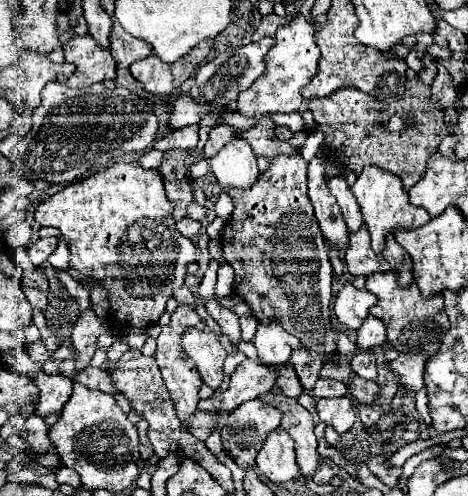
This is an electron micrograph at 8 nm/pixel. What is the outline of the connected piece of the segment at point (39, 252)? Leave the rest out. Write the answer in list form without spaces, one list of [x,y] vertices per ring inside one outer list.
[[[39,238],[29,246],[29,258],[35,266],[41,266],[55,248],[57,248],[57,238]]]

